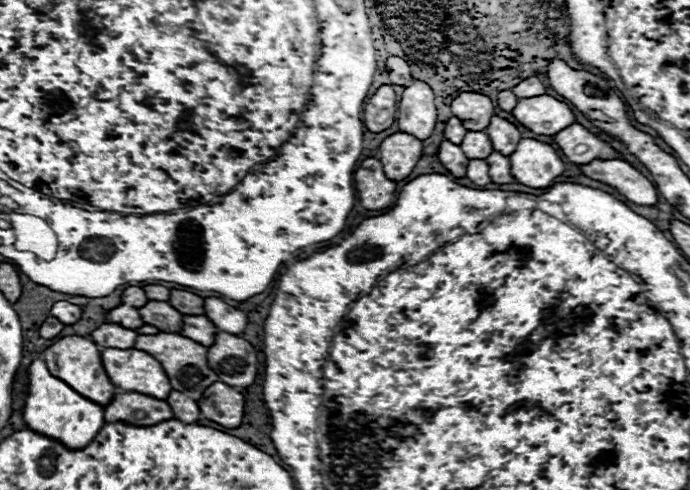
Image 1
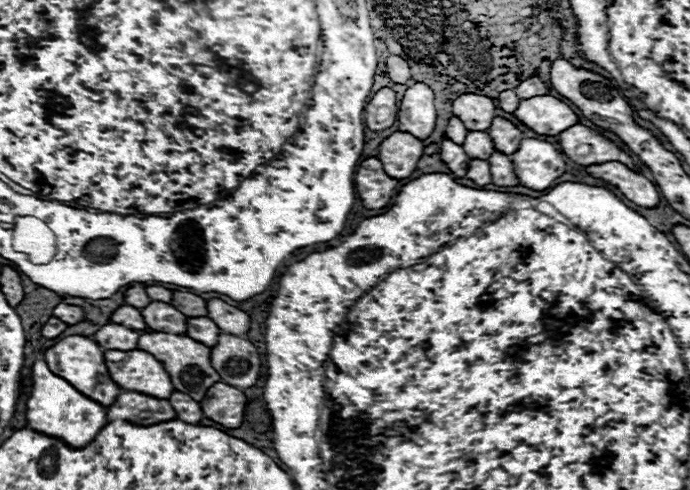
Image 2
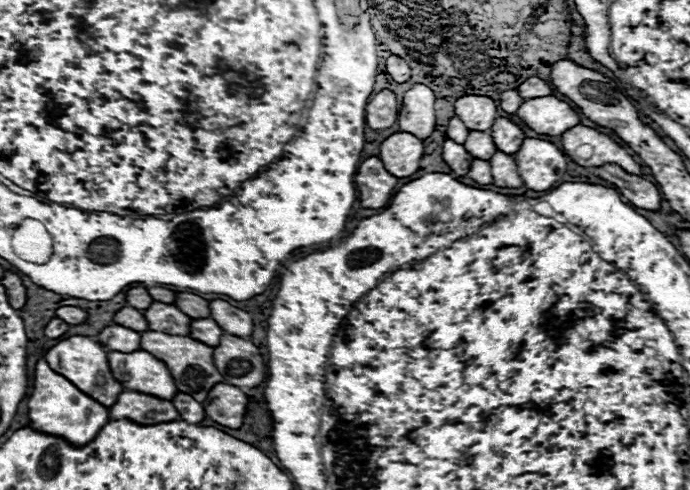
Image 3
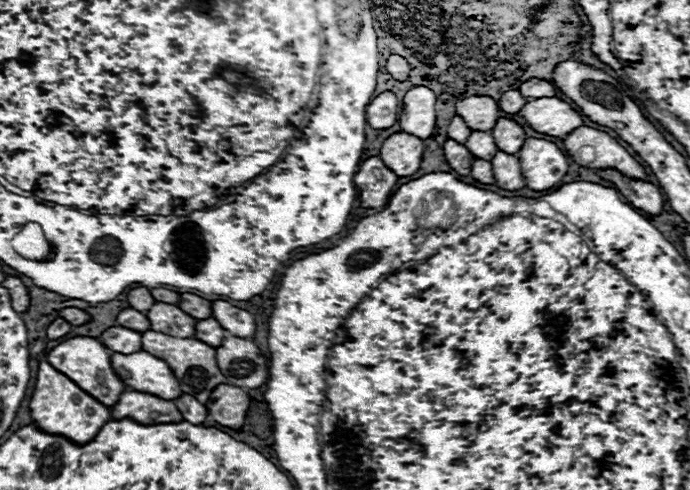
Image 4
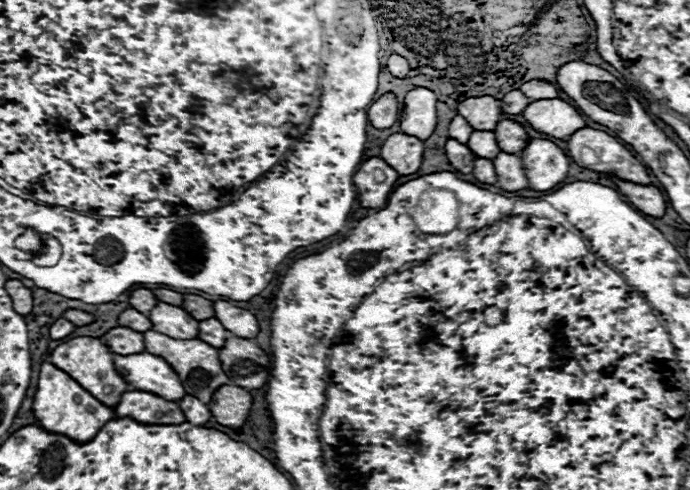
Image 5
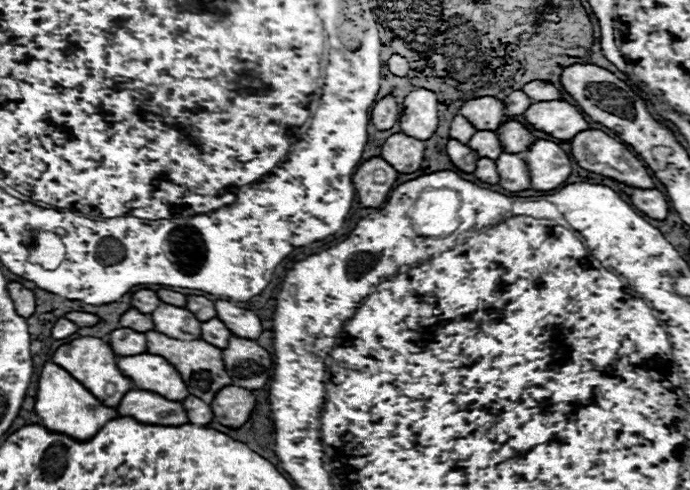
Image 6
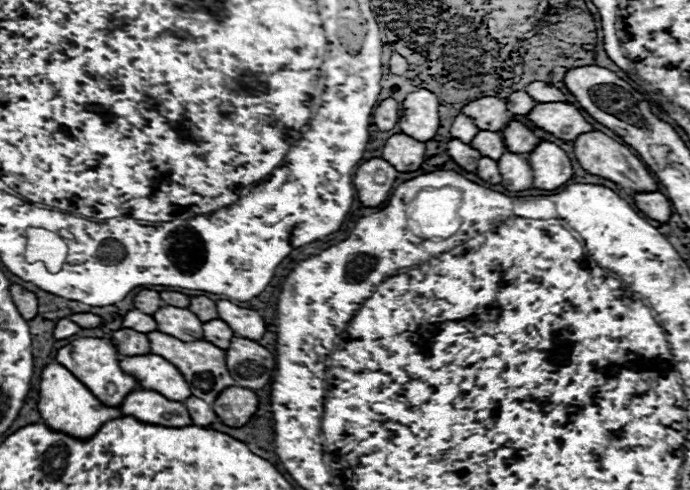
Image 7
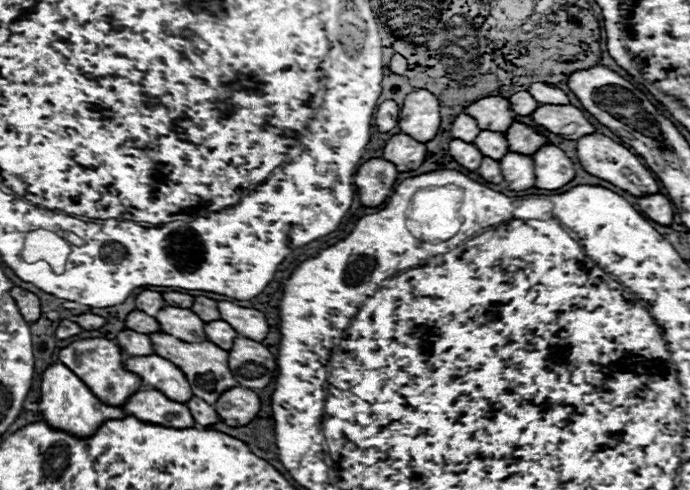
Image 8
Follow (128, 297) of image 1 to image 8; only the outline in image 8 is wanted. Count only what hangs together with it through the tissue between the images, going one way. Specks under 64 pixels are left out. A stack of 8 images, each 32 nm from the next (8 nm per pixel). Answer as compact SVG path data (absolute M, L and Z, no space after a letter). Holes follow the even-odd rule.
M144 290L144 292L138 294L138 298L136 298L136 308L142 310L142 312L146 312L148 316L156 316L164 306L166 306L166 300L162 298L160 292Z

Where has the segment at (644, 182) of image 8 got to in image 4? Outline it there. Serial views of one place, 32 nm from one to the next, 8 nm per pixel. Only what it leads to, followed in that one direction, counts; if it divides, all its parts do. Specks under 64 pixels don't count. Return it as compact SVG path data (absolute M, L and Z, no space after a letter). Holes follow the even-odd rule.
M576 128L574 132L570 132L564 138L564 146L568 156L584 166L584 168L592 168L592 170L608 170L614 168L618 170L622 176L630 176L634 180L644 180L648 182L648 174L644 170L644 166L640 166L626 148L622 148L612 136L608 136L606 132L594 130L594 128ZM582 146L590 146L594 150L594 158L592 160L580 160L580 148Z

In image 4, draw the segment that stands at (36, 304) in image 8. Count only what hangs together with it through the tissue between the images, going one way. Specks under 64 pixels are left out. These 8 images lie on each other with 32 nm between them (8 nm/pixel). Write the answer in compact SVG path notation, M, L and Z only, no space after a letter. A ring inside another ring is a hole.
M8 276L4 280L4 286L8 288L8 294L12 298L12 304L14 304L14 310L16 312L26 312L30 308L30 294L28 294L28 288L20 282L20 278L14 278L14 276Z

